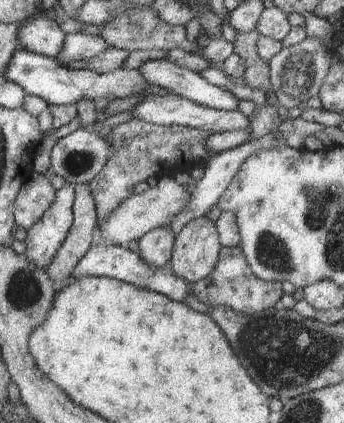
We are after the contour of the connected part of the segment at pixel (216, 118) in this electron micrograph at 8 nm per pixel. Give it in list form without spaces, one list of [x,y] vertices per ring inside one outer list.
[[[150,94],[148,98],[130,112],[133,114],[131,120],[140,119],[157,125],[182,125],[208,131],[209,133],[234,132],[240,129],[251,130],[249,118],[238,110],[230,112],[216,110],[174,94],[163,97]]]

